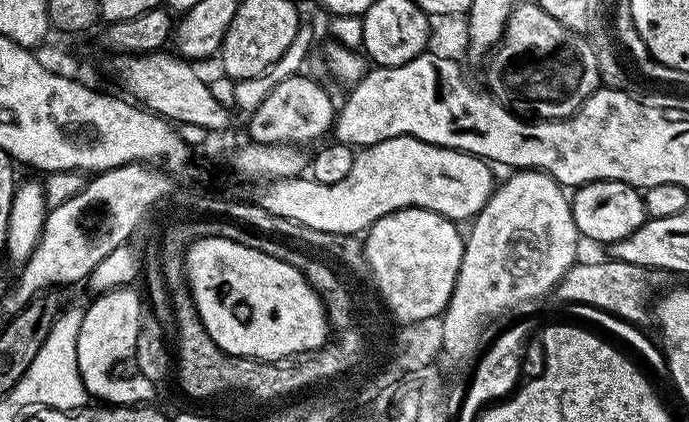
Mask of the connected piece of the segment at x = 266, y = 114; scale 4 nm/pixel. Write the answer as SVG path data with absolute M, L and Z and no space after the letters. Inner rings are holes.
M297 74L278 82L278 86L270 90L261 105L250 112L247 117L248 132L255 143L309 146L323 141L327 132L329 135L334 124L334 104L332 108L327 90L318 81L304 75Z

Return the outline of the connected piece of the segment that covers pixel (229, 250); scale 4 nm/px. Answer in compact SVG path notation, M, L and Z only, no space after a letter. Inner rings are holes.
M202 237L199 240L193 240L187 245L184 253L184 279L187 283L187 289L193 298L193 304L197 308L197 314L200 316L202 326L214 338L214 342L224 352L229 352L231 356L244 356L257 362L284 362L287 356L296 356L313 352L323 347L330 340L330 321L328 313L324 307L324 301L310 286L310 282L290 262L278 262L278 258L270 258L270 254L262 254L262 250L254 250L250 246L242 246L238 242L231 241L224 237Z

